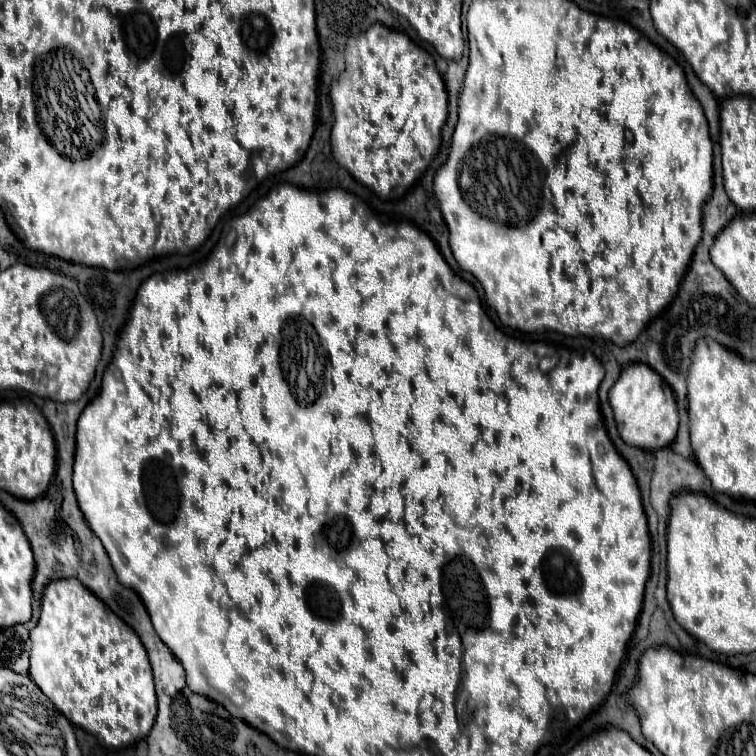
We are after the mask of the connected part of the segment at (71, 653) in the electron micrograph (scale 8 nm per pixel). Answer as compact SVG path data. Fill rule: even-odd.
M62 578L46 584L42 594L40 620L30 632L30 670L28 676L50 698L50 702L76 726L94 734L106 746L124 748L142 740L156 720L156 692L152 668L142 640L126 622L112 614L96 594L86 590L76 578Z

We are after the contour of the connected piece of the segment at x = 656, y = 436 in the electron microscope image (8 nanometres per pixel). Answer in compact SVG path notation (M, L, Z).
M634 362L626 366L620 378L616 380L616 384L612 386L608 400L614 412L618 434L626 444L644 450L658 450L670 446L672 440L676 438L678 410L676 410L674 394L670 386L664 382L664 378L654 370L650 370L650 366L642 362Z

